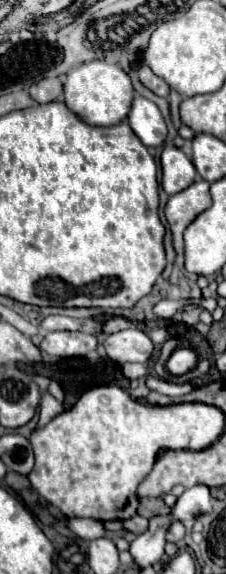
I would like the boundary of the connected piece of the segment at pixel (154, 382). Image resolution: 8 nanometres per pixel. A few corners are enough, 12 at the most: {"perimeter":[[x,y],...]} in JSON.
{"perimeter":[[153,374],[145,386],[167,396],[183,396],[193,390],[191,384],[165,382]]}

